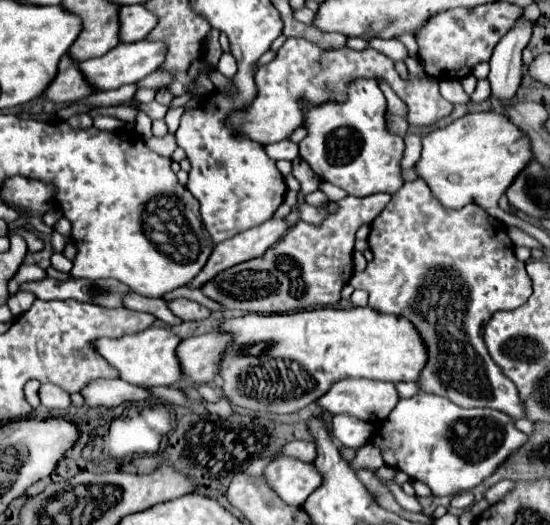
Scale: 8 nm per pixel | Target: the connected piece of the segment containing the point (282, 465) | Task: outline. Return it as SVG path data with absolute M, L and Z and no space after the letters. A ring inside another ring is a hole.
M279 457L271 461L263 473L277 495L289 505L303 505L305 499L323 483L323 477L313 463L295 457Z

